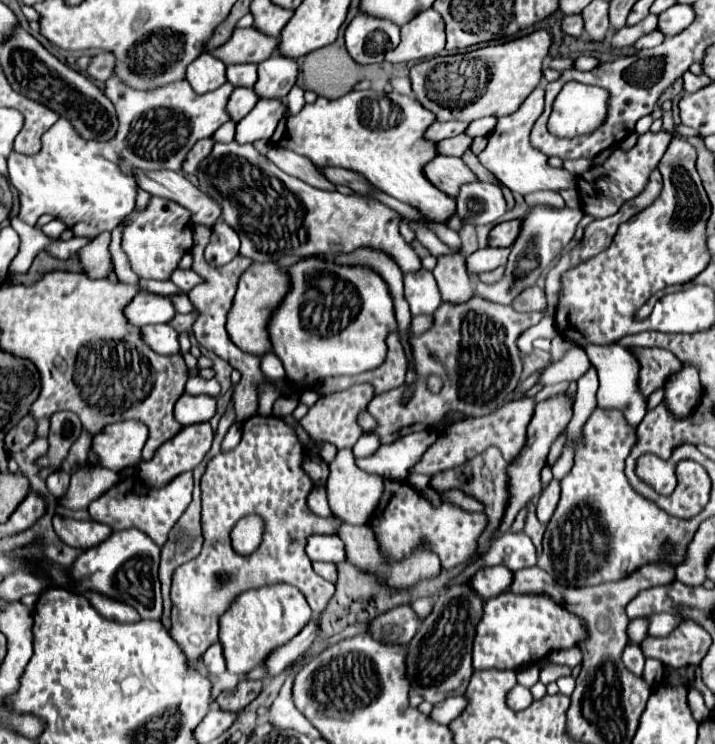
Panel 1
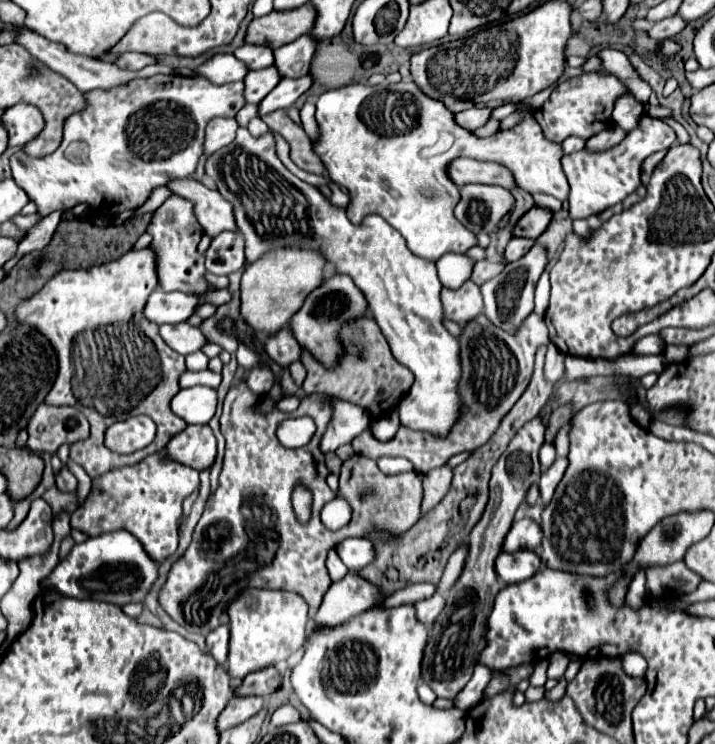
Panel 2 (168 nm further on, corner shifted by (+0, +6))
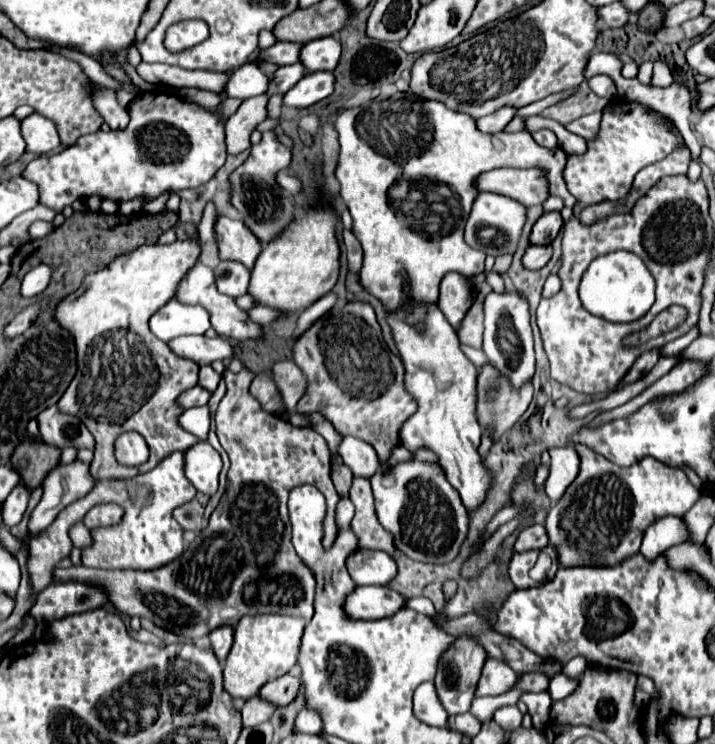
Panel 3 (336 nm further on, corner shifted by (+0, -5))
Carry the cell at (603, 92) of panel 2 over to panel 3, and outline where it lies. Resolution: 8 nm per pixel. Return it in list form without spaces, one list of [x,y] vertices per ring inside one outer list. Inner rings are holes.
[[[537,130],[537,132],[531,132],[531,136],[543,148],[557,148],[557,138],[551,130]]]

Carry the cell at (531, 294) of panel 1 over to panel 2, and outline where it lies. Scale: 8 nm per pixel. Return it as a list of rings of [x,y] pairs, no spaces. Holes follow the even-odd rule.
[[[545,271],[535,289],[535,309],[533,311],[543,317],[547,305],[549,305],[549,273]]]

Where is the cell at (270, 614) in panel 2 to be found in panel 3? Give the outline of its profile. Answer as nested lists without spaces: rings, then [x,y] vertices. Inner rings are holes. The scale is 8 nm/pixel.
[[[261,614],[261,616],[245,616],[235,626],[235,644],[227,656],[223,670],[223,686],[233,698],[249,700],[259,694],[259,688],[283,674],[287,674],[299,656],[301,636],[305,630],[305,622],[295,616],[279,616],[279,614]]]

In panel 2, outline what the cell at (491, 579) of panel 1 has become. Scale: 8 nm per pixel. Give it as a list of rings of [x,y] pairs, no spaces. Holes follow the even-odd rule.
[[[521,549],[519,553],[501,553],[495,561],[495,571],[503,583],[519,583],[531,577],[539,567],[539,557],[533,551]]]

